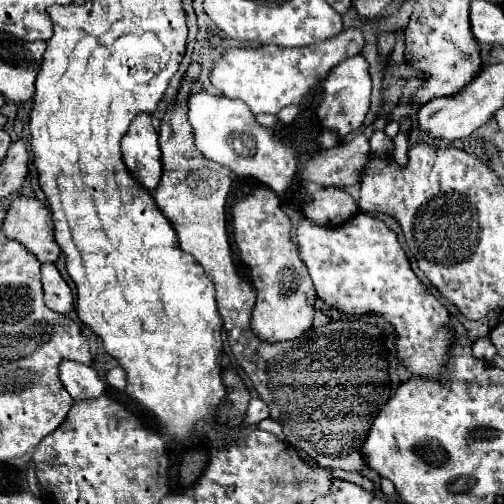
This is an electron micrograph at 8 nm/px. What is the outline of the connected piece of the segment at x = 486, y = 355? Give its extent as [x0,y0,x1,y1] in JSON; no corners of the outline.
[472,336,496,360]

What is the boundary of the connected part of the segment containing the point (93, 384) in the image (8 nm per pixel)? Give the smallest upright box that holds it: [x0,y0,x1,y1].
[60,360,106,400]

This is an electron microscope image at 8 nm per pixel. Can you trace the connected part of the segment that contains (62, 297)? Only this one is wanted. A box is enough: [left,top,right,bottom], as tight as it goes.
[42,264,72,314]

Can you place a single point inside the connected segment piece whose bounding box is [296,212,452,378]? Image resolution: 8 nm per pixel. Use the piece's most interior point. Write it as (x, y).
(359, 267)

